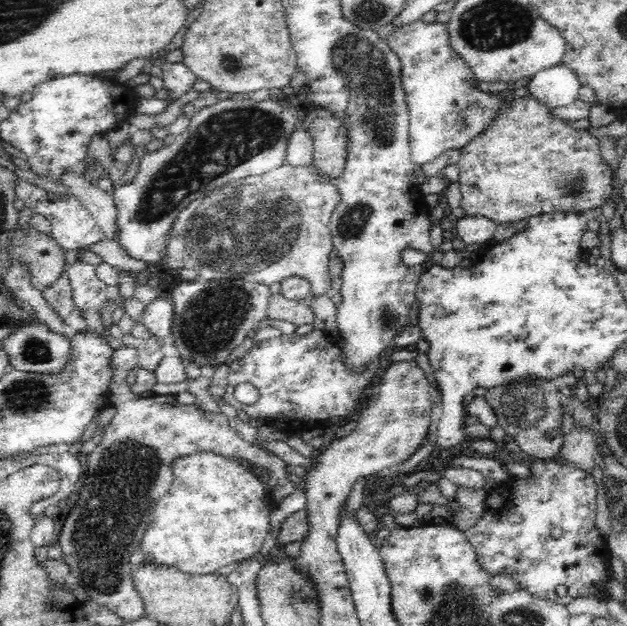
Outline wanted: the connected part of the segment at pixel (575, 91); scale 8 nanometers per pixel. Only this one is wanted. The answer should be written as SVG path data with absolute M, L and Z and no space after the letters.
M560 63L537 72L526 84L526 89L529 96L554 108L578 99L581 85L577 74Z

